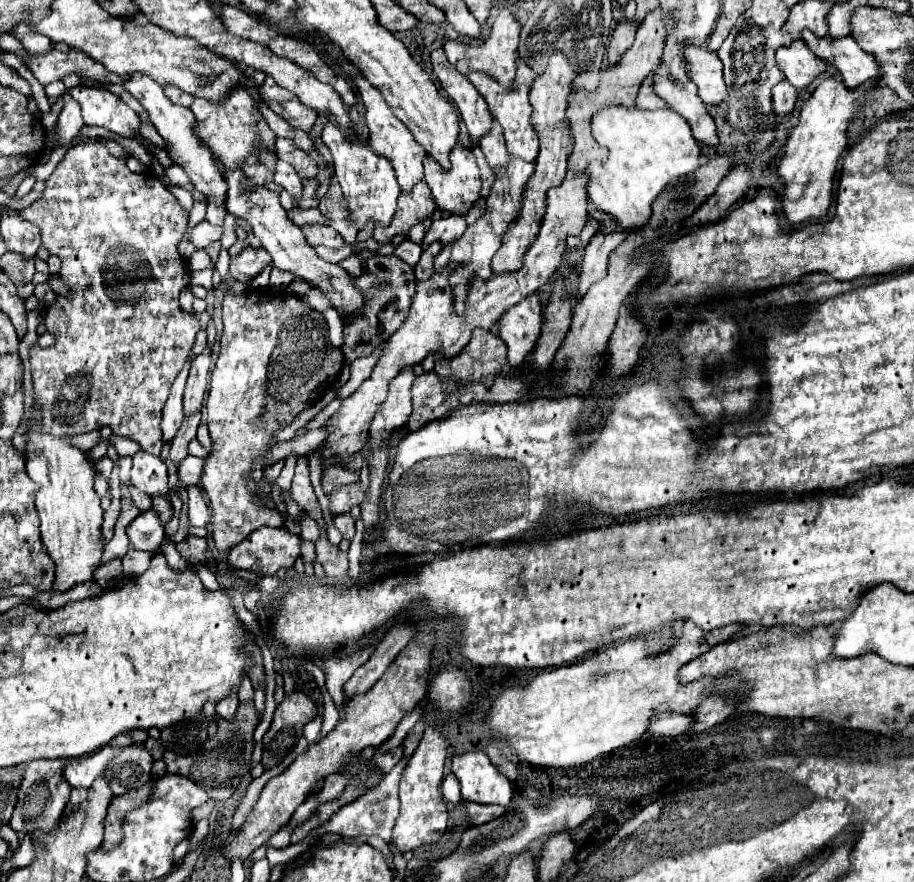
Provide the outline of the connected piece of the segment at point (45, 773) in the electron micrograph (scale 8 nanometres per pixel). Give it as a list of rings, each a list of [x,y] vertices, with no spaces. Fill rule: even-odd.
[[[87,756],[73,758],[73,760],[67,758],[67,760],[29,762],[25,768],[23,784],[19,788],[19,802],[17,802],[13,818],[9,822],[11,828],[21,834],[33,834],[35,830],[43,830],[43,832],[53,830],[59,816],[63,814],[63,808],[69,802],[69,794],[71,794],[71,786],[67,786],[67,782],[63,782],[63,766],[67,766],[67,762],[79,762],[83,758],[87,758]]]

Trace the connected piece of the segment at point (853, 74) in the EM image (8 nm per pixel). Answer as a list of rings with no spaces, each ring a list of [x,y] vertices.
[[[807,30],[807,32],[803,32],[803,42],[817,58],[821,58],[821,60],[829,62],[833,68],[837,68],[839,74],[843,76],[843,84],[847,84],[847,88],[851,88],[851,90],[863,86],[865,82],[881,80],[879,64],[877,64],[875,56],[861,50],[859,44],[851,36],[839,38],[839,40],[817,38],[815,34],[811,34]]]

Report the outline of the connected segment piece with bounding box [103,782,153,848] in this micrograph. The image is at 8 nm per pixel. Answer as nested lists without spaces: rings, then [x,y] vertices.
[[[149,782],[139,790],[131,790],[127,794],[113,798],[113,802],[107,810],[107,818],[105,818],[105,840],[103,840],[105,848],[113,848],[121,840],[123,816],[127,812],[131,812],[135,806],[141,806],[147,800],[147,796],[151,794],[151,790],[153,790],[153,784]]]

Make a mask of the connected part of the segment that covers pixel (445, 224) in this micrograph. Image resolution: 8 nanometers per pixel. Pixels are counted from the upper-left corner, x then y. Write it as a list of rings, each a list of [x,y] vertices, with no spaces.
[[[451,214],[445,220],[433,220],[429,232],[425,234],[425,238],[421,242],[421,248],[425,250],[433,242],[441,242],[443,246],[447,246],[447,244],[455,242],[457,238],[461,238],[465,228],[467,228],[465,216],[457,216],[457,214]]]

